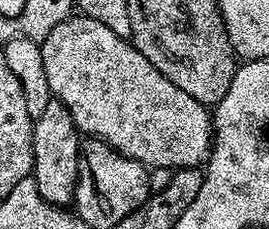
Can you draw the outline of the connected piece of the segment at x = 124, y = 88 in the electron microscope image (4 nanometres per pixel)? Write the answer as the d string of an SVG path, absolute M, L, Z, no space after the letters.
M78 17L55 24L40 43L48 93L71 112L78 131L108 142L147 168L197 168L208 163L215 127L206 103L171 84L129 38L120 38L97 20Z

